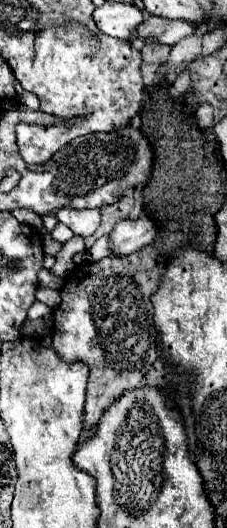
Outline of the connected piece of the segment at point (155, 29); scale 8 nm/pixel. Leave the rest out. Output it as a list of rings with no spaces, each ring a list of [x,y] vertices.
[[[146,16],[144,24],[140,24],[136,28],[136,36],[140,38],[154,38],[160,44],[168,44],[174,46],[180,38],[190,36],[196,28],[184,20],[166,20],[166,18],[158,18],[158,16]]]

